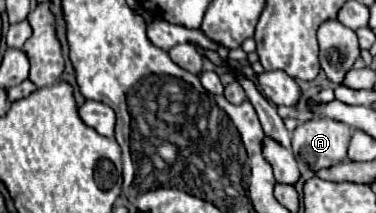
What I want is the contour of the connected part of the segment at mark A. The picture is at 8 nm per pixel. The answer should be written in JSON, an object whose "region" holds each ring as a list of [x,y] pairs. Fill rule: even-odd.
{"region":[[[310,118],[296,126],[292,136],[292,152],[300,166],[308,166],[310,170],[316,172],[320,168],[328,168],[332,164],[342,162],[346,158],[348,142],[350,142],[350,128],[346,124],[332,118]]]}

